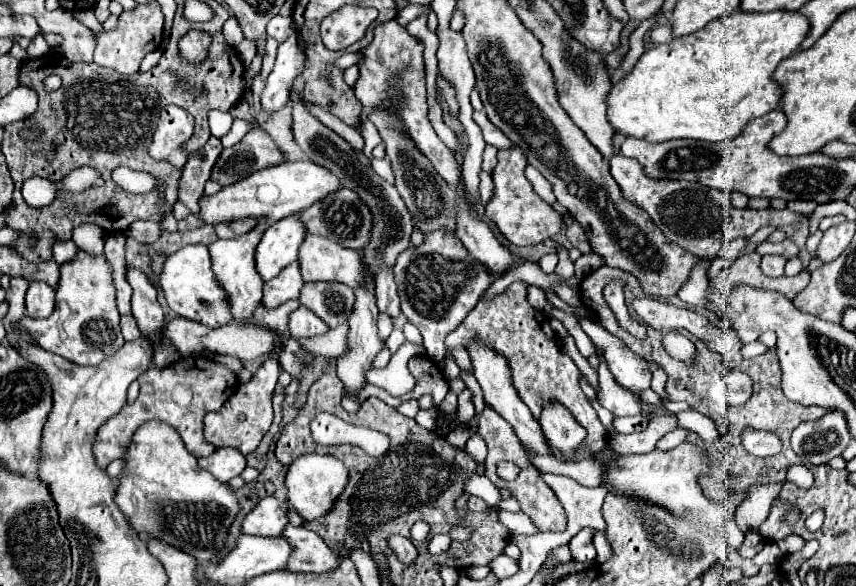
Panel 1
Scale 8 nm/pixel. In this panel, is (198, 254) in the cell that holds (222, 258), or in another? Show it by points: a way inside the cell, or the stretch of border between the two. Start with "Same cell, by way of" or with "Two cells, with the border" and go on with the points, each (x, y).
Two cells, with the border (208, 247), (216, 280), (221, 284), (224, 292), (227, 292), (233, 321)

